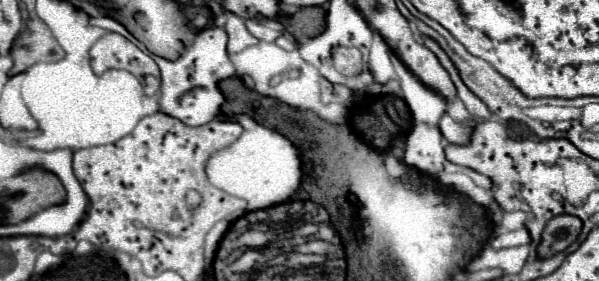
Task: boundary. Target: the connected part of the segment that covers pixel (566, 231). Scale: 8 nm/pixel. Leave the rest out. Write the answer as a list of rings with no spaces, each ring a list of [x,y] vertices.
[[[560,214],[554,216],[544,232],[542,232],[542,242],[538,244],[538,258],[552,258],[554,254],[566,250],[580,234],[582,228],[582,220],[576,216],[568,216],[568,214]]]

